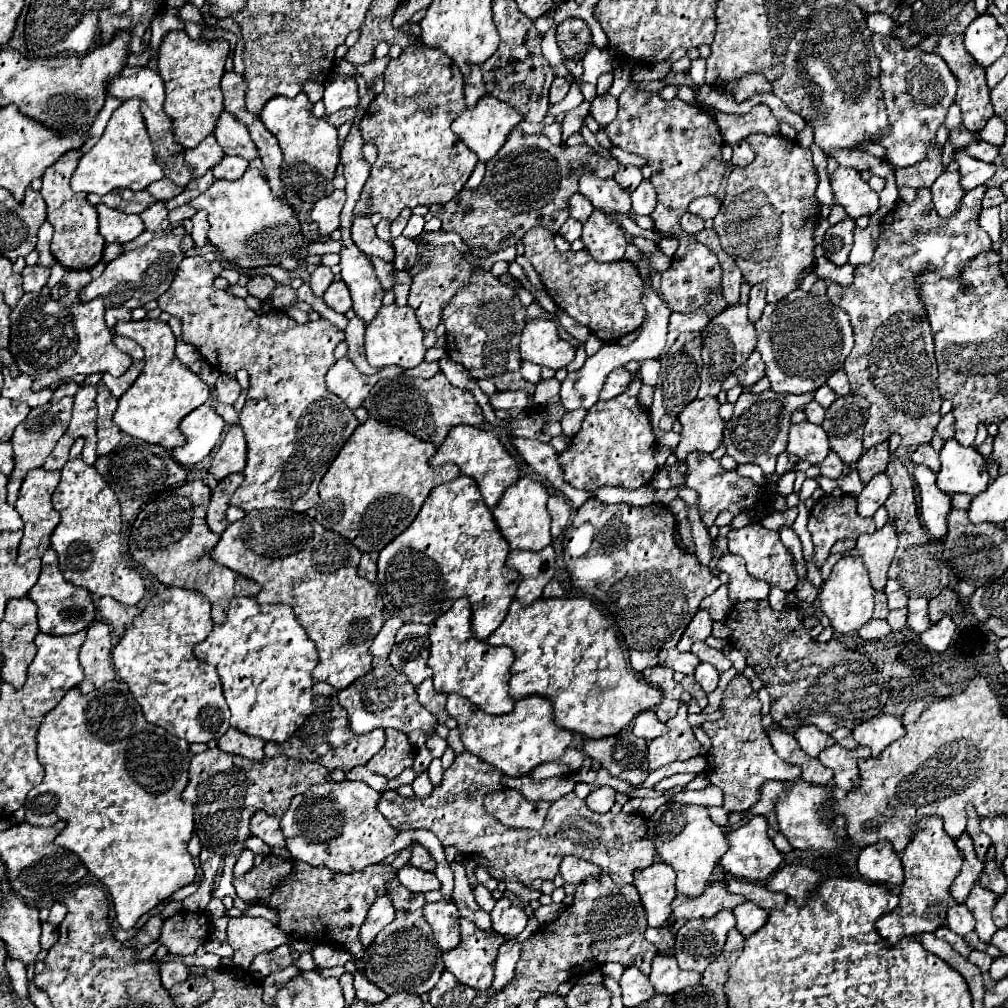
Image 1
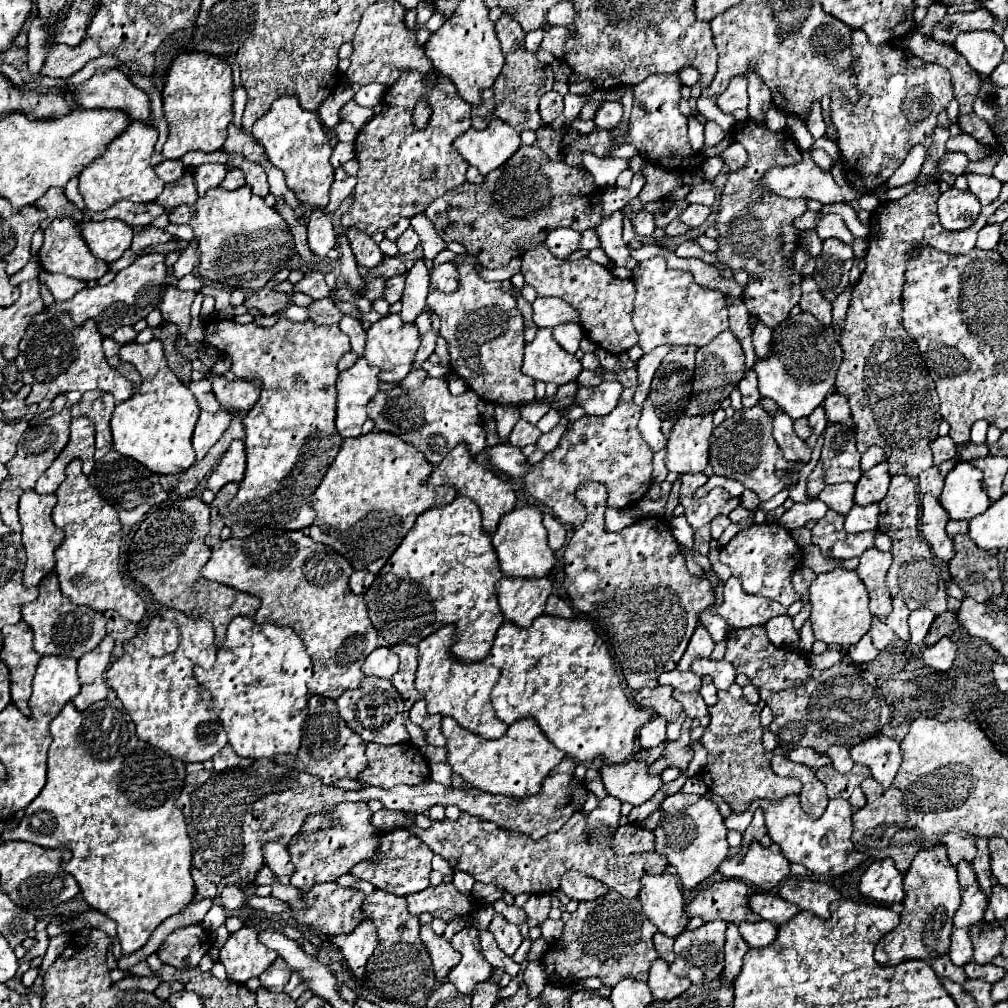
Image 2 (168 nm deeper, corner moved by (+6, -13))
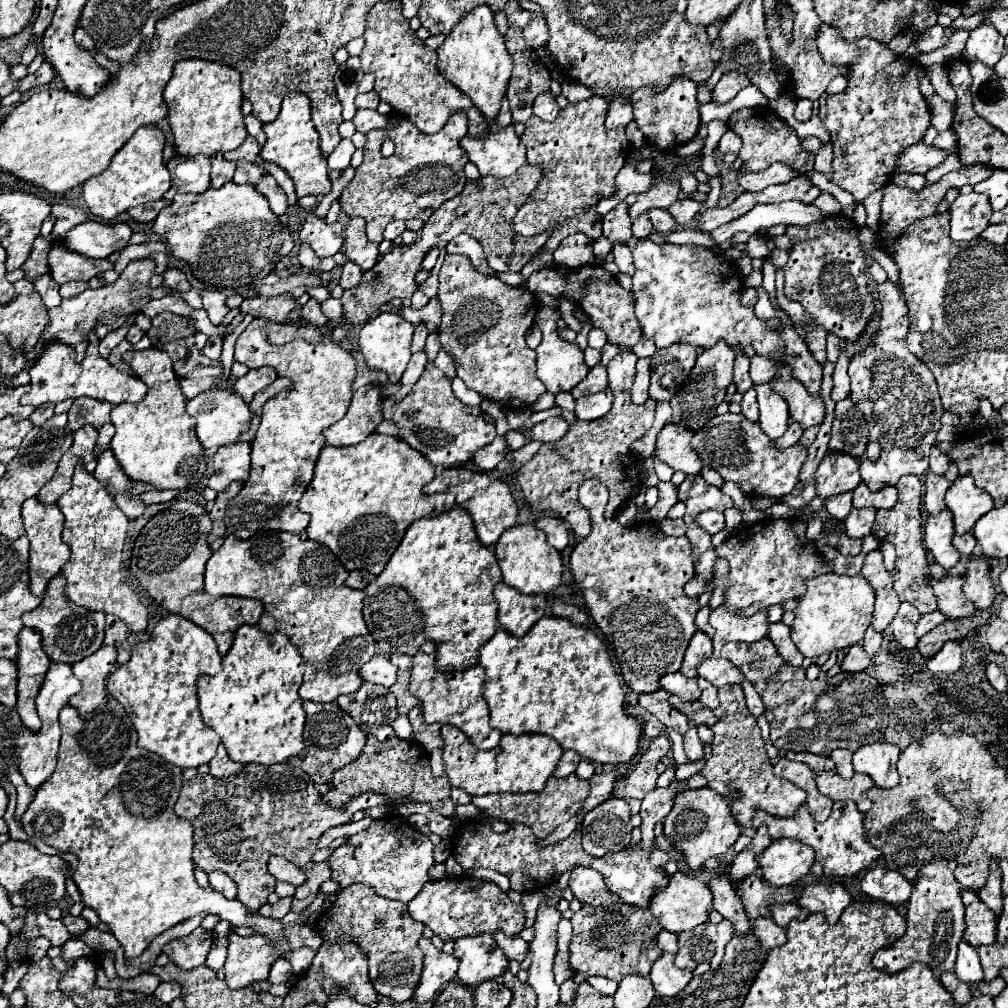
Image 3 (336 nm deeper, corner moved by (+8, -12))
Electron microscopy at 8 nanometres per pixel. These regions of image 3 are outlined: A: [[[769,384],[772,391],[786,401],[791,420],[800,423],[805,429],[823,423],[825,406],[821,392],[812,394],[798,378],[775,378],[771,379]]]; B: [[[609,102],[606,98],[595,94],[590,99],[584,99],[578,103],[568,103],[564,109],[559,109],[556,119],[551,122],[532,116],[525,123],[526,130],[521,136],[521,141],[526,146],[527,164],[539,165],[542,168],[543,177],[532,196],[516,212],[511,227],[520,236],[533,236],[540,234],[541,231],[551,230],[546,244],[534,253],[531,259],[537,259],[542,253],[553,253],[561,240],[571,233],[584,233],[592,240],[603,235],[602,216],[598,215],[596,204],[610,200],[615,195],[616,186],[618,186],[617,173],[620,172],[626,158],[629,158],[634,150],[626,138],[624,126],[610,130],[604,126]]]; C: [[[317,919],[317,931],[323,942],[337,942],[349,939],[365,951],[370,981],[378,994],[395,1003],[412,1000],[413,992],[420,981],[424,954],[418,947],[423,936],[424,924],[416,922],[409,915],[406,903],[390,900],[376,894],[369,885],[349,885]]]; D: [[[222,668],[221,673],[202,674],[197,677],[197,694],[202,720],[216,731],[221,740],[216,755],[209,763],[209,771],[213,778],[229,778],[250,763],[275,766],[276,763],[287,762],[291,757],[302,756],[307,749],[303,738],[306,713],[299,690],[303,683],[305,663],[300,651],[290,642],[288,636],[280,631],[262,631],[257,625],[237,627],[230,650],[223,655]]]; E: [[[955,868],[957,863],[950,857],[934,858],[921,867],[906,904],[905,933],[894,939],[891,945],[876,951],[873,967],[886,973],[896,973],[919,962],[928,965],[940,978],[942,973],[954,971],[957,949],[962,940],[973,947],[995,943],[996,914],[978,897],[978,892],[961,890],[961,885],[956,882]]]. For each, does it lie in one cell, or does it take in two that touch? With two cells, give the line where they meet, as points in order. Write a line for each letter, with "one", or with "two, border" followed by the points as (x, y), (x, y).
A: one
B: one
C: one
D: two, border (221, 744), (233, 761), (245, 765)
E: two, border (961, 890), (960, 897), (964, 907), (963, 939)

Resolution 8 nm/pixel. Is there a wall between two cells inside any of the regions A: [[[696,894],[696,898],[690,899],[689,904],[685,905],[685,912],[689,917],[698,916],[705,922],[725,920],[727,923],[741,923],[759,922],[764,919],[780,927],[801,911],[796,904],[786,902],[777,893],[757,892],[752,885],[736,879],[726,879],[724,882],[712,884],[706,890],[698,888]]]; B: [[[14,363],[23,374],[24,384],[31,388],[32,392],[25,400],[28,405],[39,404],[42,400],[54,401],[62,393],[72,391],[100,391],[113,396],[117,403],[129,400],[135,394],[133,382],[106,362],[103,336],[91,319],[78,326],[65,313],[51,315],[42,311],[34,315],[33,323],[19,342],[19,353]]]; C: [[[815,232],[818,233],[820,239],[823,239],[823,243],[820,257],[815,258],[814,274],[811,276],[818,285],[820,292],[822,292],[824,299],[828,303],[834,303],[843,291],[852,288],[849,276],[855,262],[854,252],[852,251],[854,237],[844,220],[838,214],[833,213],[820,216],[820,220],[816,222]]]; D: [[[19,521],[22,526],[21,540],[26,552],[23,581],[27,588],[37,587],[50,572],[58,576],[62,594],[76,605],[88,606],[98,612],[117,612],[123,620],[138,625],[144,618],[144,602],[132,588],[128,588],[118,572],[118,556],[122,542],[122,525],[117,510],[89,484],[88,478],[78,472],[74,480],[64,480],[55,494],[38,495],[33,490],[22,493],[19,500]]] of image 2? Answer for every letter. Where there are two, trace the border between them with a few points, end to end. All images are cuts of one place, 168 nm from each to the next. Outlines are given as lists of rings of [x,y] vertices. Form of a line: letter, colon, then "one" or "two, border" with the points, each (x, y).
A: two, border (757, 892), (748, 900), (748, 904), (760, 919)
B: one
C: two, border (823, 239), (835, 237), (851, 245)
D: two, border (55, 494), (56, 501), (51, 518), (63, 533), (61, 544), (54, 552), (55, 570)

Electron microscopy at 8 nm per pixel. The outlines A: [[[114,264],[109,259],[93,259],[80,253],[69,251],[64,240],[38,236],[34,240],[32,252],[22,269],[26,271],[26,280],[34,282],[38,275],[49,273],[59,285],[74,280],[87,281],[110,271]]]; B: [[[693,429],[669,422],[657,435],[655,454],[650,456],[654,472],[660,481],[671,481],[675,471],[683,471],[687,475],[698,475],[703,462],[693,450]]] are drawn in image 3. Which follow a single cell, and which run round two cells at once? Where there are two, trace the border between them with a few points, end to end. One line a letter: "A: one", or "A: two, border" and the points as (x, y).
A: two, border (55, 240), (50, 245), (46, 257), (49, 272)
B: two, border (654, 454), (664, 462), (674, 471)

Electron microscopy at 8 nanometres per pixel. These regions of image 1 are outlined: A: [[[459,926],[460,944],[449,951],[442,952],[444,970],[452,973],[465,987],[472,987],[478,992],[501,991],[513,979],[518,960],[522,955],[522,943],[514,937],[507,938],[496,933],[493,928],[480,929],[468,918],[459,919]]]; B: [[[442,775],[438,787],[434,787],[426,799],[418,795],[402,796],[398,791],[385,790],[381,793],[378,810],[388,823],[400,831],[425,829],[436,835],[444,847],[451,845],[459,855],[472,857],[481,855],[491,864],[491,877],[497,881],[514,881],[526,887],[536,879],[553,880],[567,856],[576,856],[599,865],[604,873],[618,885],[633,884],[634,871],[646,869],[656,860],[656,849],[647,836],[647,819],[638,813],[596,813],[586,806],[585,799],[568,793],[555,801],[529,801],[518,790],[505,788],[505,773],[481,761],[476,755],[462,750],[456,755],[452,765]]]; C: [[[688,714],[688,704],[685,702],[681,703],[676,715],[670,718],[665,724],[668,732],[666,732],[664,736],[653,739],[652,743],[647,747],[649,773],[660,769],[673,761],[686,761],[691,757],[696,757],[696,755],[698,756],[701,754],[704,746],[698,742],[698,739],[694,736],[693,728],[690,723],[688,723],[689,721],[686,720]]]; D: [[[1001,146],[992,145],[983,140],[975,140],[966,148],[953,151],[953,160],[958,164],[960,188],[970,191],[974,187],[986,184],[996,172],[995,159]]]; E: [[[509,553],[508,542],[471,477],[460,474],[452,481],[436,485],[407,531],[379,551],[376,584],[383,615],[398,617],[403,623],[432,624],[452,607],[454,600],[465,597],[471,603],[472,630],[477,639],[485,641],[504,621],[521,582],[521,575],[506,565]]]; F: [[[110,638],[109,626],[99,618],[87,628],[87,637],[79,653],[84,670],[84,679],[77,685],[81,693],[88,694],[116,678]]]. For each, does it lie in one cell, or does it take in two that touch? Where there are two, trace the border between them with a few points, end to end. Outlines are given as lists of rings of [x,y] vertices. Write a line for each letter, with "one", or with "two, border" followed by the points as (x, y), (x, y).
A: two, border (507, 938), (497, 949), (493, 978), (490, 985), (491, 989)
B: two, border (506, 789), (490, 793), (482, 805), (494, 817), (510, 826), (539, 828), (550, 801)
C: one
D: two, border (966, 148), (971, 156), (994, 164)
E: one
F: one

